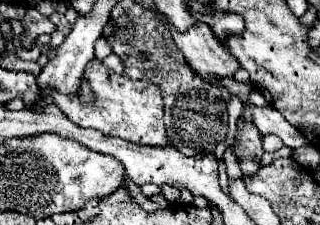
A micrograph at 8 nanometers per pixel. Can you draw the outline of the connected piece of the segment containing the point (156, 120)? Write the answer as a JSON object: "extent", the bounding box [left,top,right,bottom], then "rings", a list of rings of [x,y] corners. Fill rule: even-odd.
{"extent":[51,59,169,147],"rings":[[[99,59],[89,61],[85,67],[81,81],[87,81],[93,91],[93,101],[81,103],[81,87],[71,93],[63,95],[55,89],[51,89],[55,105],[77,125],[81,127],[93,127],[103,131],[105,135],[121,137],[125,141],[137,143],[137,145],[153,145],[153,147],[165,147],[169,145],[169,139],[165,135],[165,125],[163,125],[163,103],[161,103],[161,89],[153,83],[147,81],[133,81],[123,75],[113,73],[107,69]]]}

